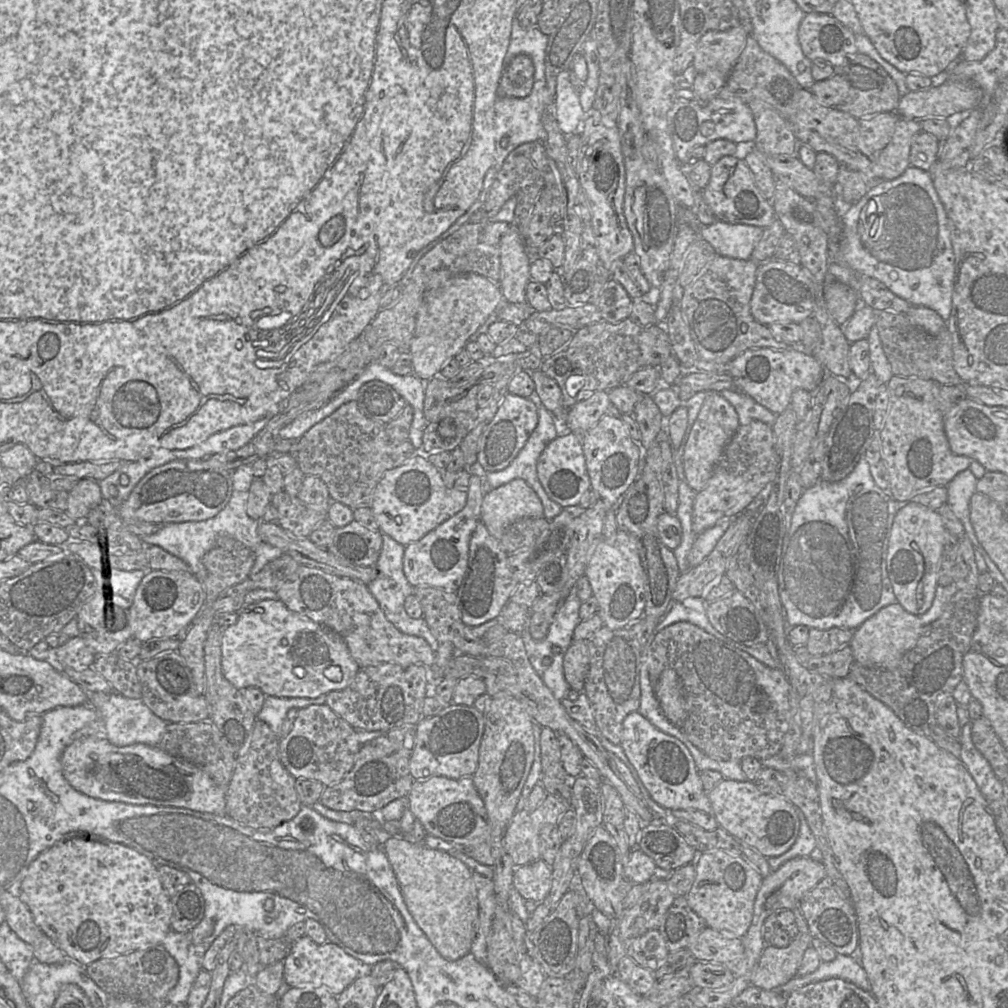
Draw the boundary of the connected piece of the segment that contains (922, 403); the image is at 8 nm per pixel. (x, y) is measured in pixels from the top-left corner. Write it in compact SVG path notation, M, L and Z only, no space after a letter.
M893 375L891 379L886 383L889 392L889 404L888 410L885 417L885 421L879 430L879 436L881 439L881 457L884 462L885 468L889 476L889 495L900 504L909 502L911 497L917 493L922 493L930 490L933 487L944 486L947 487L949 482L961 471L968 470L971 461L976 461L964 455L954 454L948 443L947 436L944 430L944 413L939 408L938 394L939 394L939 384L932 380L924 380L919 378L907 378L902 376Z

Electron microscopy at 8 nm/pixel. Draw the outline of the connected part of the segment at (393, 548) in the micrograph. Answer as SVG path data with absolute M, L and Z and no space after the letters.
M382 534L382 549L378 561L375 565L377 577L367 585L368 590L376 599L386 619L404 634L423 638L429 646L436 652L438 640L433 635L430 627L423 618L411 618L404 608L405 599L413 595L414 587L408 582L403 572L403 556L405 546L394 541L386 534Z

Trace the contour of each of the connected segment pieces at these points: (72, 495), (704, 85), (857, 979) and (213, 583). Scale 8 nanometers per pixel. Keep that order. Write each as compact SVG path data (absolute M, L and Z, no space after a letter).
M82 479L69 492L65 513L74 520L85 521L103 499L101 487L96 480Z
M739 25L725 31L708 31L701 37L692 62L695 80L691 87L700 101L709 101L718 96L743 52L749 36L750 34Z
M837 954L834 960L821 962L813 973L802 977L795 976L786 984L774 989L774 991L779 991L782 995L788 996L791 992L803 986L832 978L843 979L867 992L872 990L868 975L859 962L859 958Z
M216 546L204 557L203 563L209 572L203 585L208 604L228 588L244 582L250 577L255 555L247 547L225 549Z

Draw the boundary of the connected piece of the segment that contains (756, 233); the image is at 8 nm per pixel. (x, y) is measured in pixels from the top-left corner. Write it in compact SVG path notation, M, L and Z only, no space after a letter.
M717 220L700 229L700 236L715 249L716 253L729 258L748 260L763 233L761 227L730 224Z

